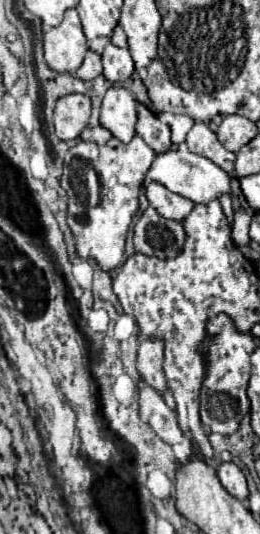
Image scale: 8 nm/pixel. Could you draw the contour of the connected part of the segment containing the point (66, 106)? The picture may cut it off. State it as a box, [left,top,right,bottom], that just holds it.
[55,95,91,139]

